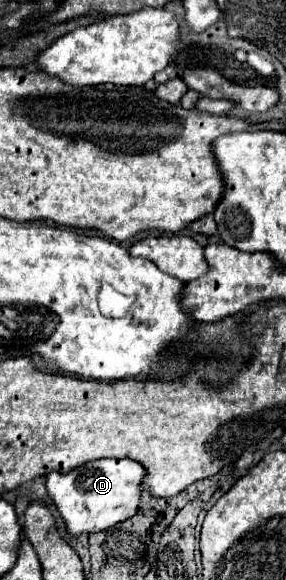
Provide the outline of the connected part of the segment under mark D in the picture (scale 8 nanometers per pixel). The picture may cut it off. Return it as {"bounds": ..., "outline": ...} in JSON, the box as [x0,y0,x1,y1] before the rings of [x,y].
{"bounds":[46,459,144,535],"outline":[[[100,459],[90,461],[70,473],[48,473],[46,491],[56,509],[60,511],[70,535],[98,533],[108,527],[130,519],[138,509],[140,481],[144,477],[140,463],[130,459]]]}

